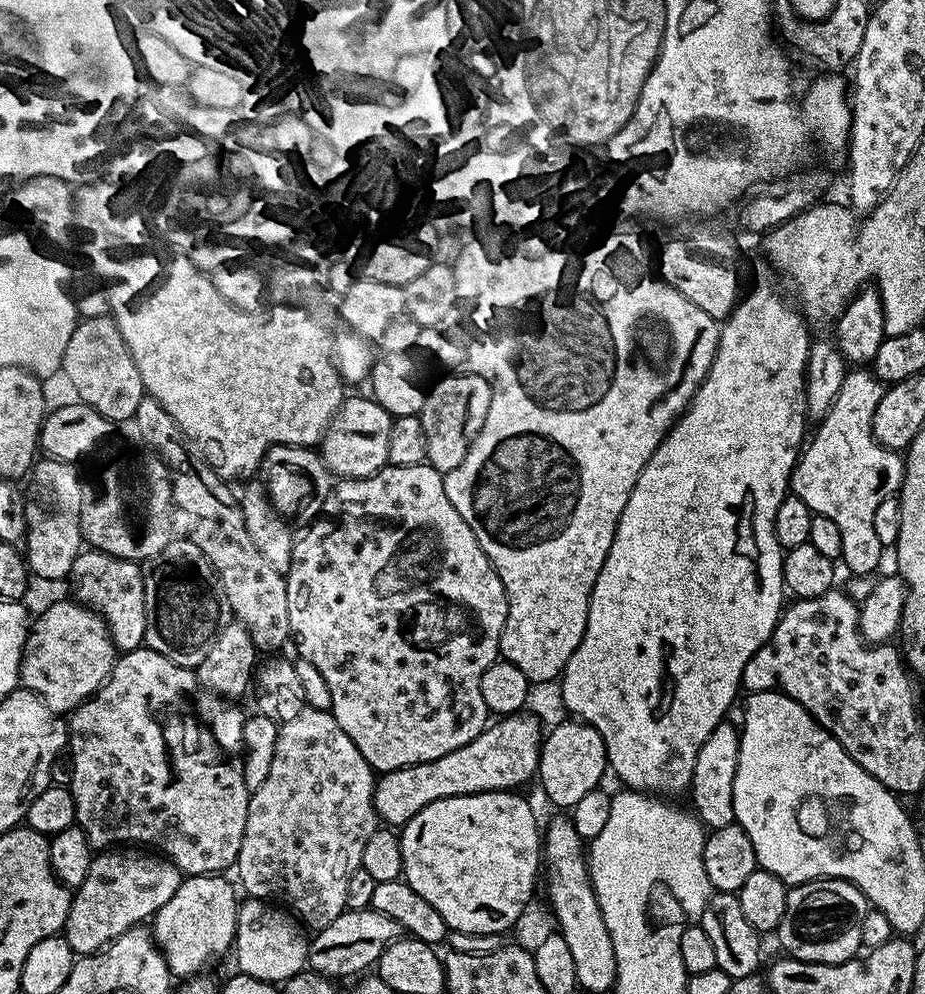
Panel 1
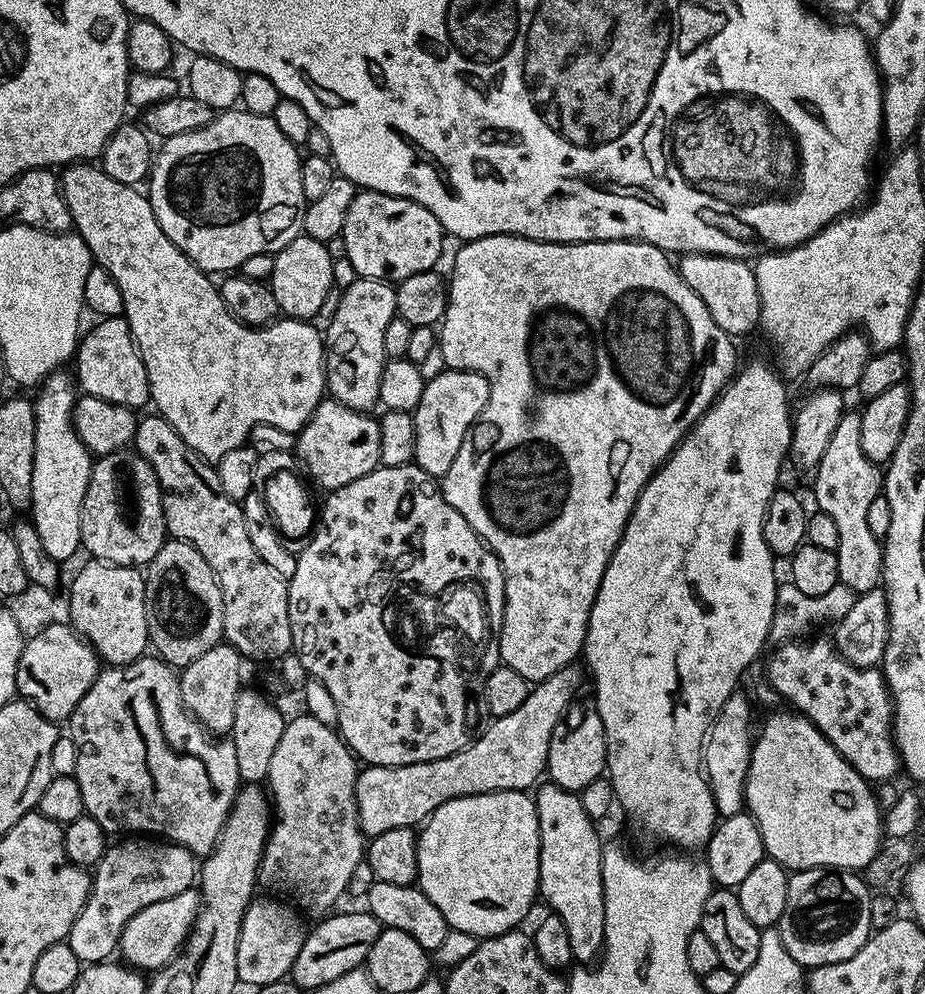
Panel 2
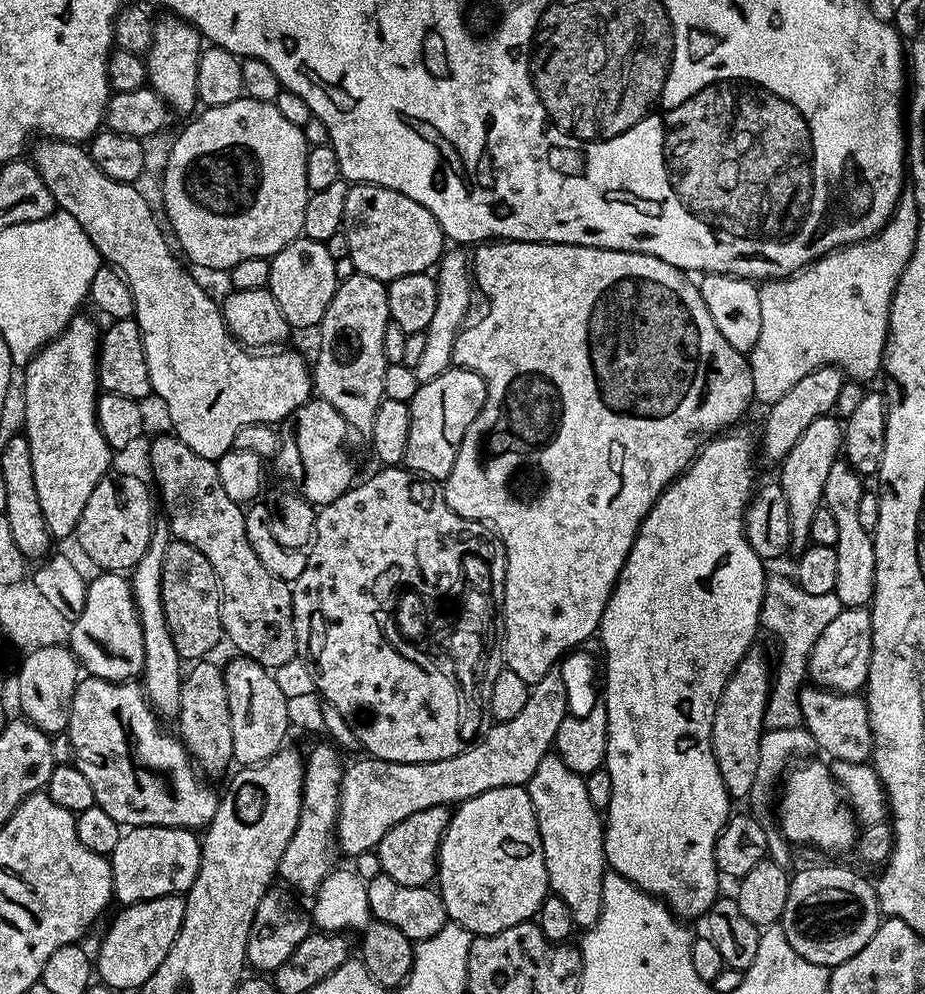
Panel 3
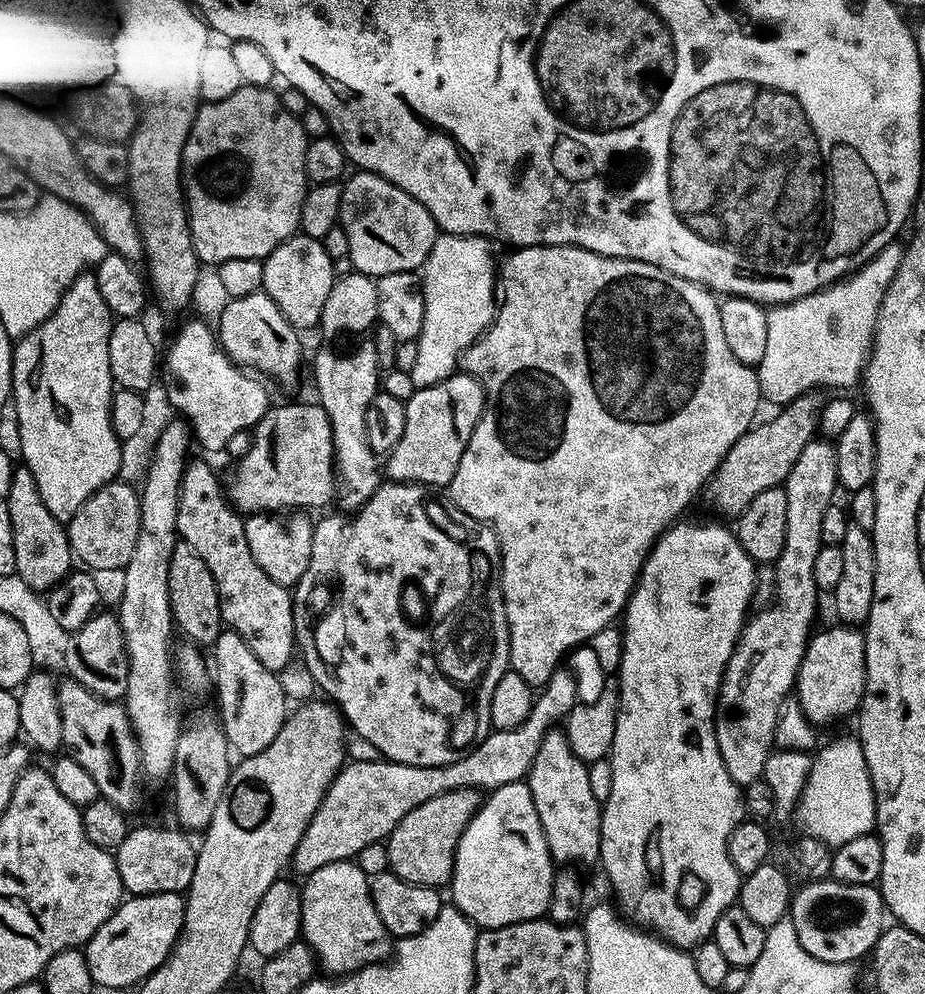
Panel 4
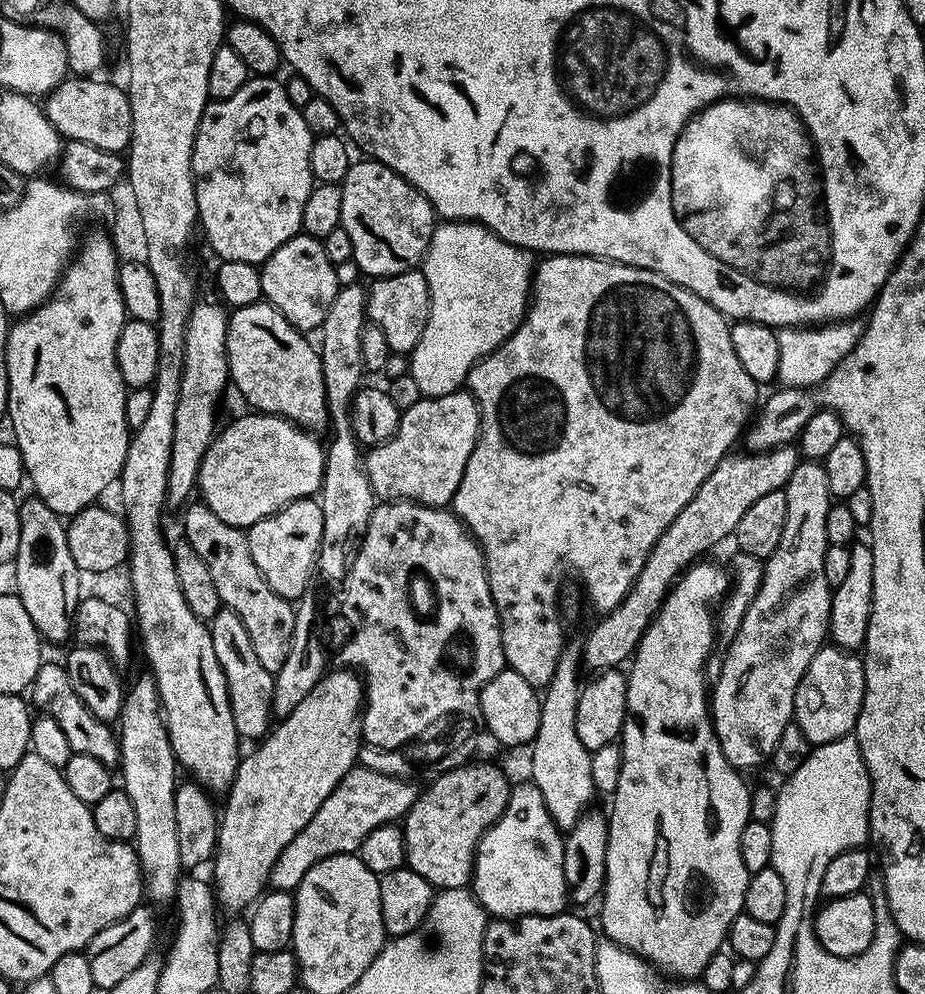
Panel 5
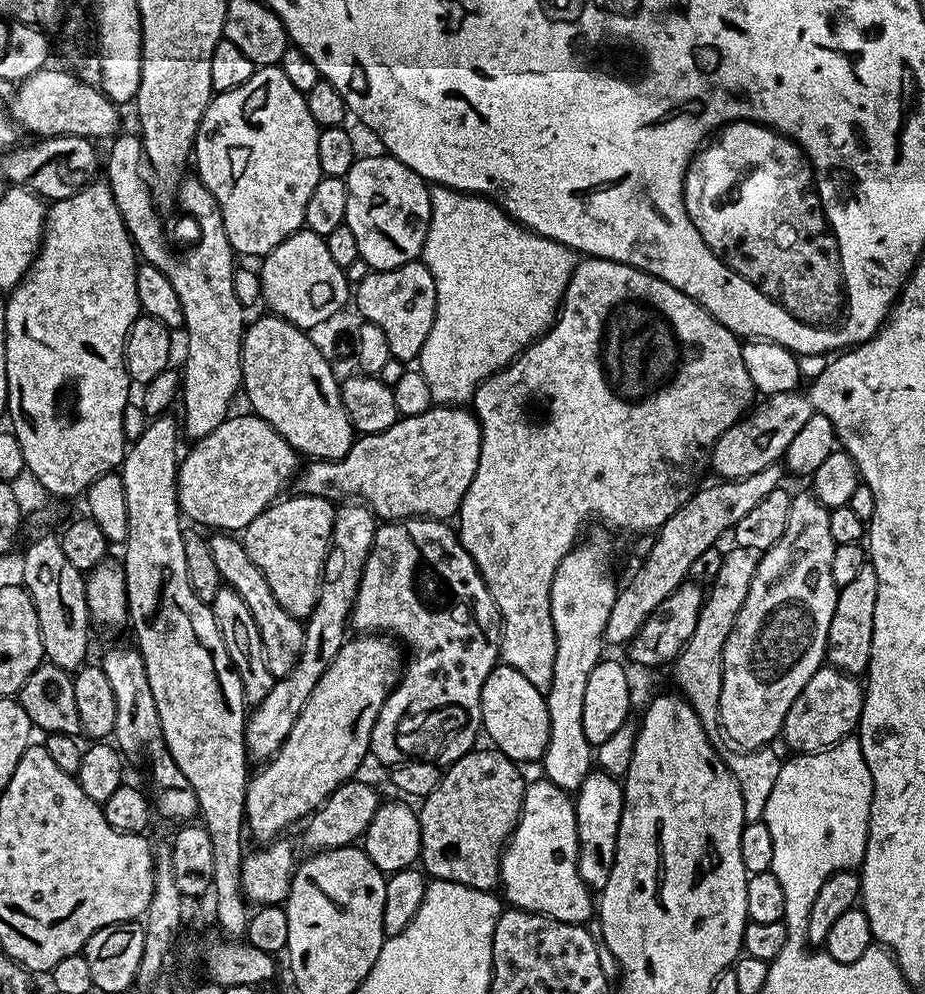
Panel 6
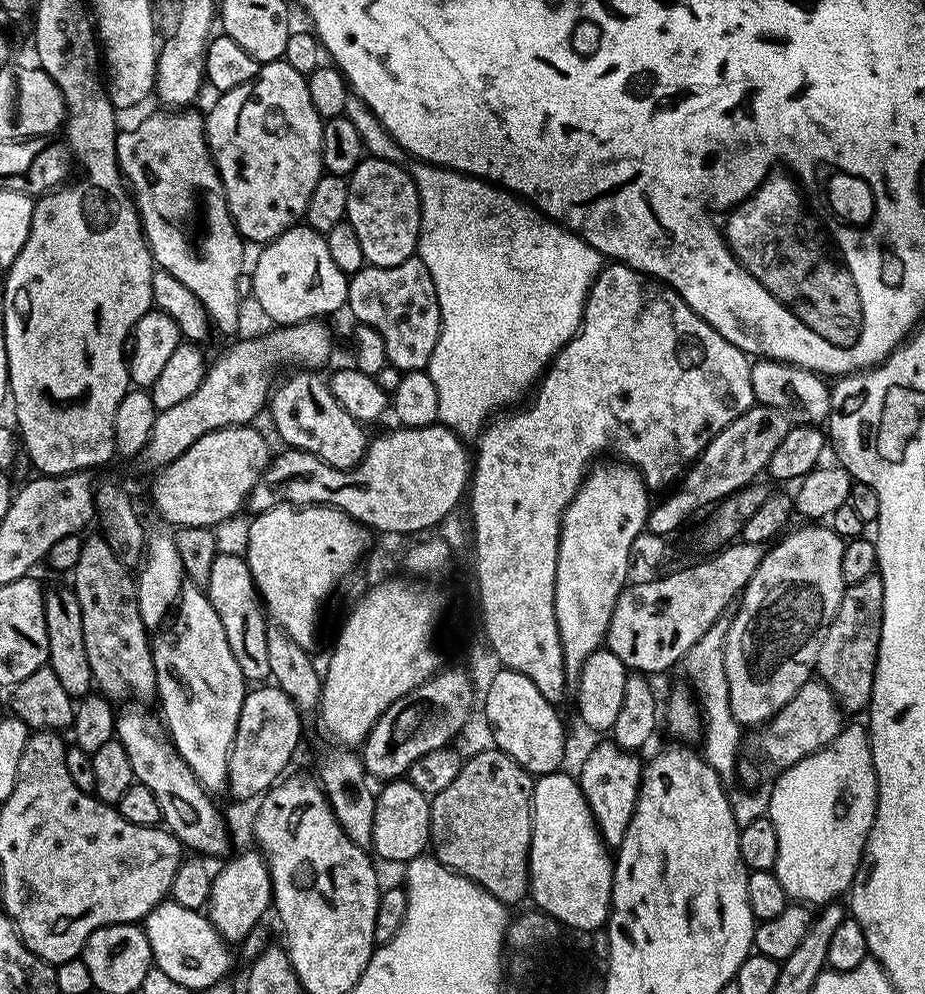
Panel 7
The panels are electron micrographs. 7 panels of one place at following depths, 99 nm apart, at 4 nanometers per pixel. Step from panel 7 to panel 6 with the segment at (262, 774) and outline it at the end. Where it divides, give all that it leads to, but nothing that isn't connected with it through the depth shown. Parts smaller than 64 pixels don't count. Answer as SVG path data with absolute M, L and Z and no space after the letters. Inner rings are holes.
M344 502L335 509L320 593L314 610L304 624L302 654L290 674L277 679L270 694L266 694L266 698L262 698L262 702L247 713L244 721L244 751L247 752L249 761L267 762L275 756L282 742L286 742L290 730L294 730L294 722L298 722L298 714L302 714L306 698L310 698L314 686L318 686L318 678L322 678L330 662L338 658L338 650L342 650L350 632L352 607L358 598L358 586L362 582L366 558L372 549L377 527L378 517L363 502Z

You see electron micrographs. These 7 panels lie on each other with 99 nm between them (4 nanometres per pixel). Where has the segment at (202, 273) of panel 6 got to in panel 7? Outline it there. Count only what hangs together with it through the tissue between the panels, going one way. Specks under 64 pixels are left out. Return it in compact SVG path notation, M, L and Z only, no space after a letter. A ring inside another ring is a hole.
M160 110L133 126L129 132L121 131L116 137L116 157L120 172L130 185L136 210L140 213L140 225L152 252L155 267L161 272L174 274L198 302L208 311L211 327L220 332L232 332L240 324L238 278L244 264L246 241L236 228L234 218L228 209L224 187L216 169L216 163L208 149L204 133L205 117L196 110Z

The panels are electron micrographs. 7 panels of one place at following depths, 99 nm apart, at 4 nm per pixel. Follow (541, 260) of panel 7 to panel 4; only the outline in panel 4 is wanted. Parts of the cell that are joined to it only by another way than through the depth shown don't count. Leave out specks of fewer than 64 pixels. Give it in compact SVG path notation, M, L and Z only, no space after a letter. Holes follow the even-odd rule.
M437 235L434 246L422 269L422 283L426 298L426 318L422 318L422 330L416 337L418 358L414 362L412 381L417 388L428 388L447 380L457 371L460 356L483 332L488 331L496 317L498 307L498 264L492 261L493 245L482 236Z

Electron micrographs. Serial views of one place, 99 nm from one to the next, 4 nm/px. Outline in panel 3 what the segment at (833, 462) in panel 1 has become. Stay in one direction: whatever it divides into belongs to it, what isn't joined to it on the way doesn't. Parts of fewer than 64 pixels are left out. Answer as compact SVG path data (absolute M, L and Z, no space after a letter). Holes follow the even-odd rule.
M838 458L830 466L830 475L826 477L823 507L834 514L838 522L838 542L835 550L838 554L838 582L836 597L844 608L863 608L871 605L872 595L876 592L876 555L872 545L873 533L862 530L858 523L858 502L862 502L866 491L865 481L854 471L847 460Z

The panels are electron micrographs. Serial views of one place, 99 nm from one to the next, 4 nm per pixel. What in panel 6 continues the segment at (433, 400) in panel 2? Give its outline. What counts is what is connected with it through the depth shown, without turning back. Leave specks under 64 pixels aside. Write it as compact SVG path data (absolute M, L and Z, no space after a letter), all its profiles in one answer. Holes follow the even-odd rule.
M433 406L427 408L422 414L417 416L405 416L398 418L390 430L379 432L378 434L360 434L353 439L352 449L340 460L312 460L299 469L294 480L294 488L302 496L321 496L333 502L344 502L349 498L355 498L371 508L372 513L381 521L391 522L393 520L411 520L413 518L427 518L429 520L447 521L448 516L455 517L460 510L460 503L470 486L474 482L474 470L478 470L478 458L480 457L480 421L467 407L464 406Z

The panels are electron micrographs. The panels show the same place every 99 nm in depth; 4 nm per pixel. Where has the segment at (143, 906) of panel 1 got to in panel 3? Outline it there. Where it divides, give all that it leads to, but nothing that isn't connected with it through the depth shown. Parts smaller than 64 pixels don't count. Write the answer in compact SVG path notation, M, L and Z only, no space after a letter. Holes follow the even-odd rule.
M142 826L128 828L121 835L118 846L110 853L112 866L112 894L115 903L127 906L136 903L136 880L145 897L175 896L187 893L192 887L200 865L201 837L191 828L171 828L170 826ZM136 852L140 861L136 864Z

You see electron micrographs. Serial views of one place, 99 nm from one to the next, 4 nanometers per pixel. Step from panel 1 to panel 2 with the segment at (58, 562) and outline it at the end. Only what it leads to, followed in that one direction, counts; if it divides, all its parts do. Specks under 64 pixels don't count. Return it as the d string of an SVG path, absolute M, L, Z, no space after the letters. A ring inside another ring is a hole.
M68 370L51 372L38 391L40 393L34 396L36 429L30 519L38 538L42 538L46 554L61 562L82 547L82 502L86 498L94 456L78 438L72 424L72 411L78 406L78 385L73 373Z

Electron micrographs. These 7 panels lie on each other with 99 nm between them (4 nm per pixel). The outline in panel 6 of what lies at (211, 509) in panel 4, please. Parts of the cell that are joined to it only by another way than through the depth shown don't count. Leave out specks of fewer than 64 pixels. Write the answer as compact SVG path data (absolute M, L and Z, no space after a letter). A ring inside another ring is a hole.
M212 534L207 537L207 541L210 546L210 558L214 558L214 562L218 565L218 574L221 581L227 587L235 590L238 598L242 598L242 602L246 602L246 606L250 606L250 614L254 614L254 623L258 625L258 634L262 638L262 650L266 658L266 666L270 666L270 674L277 678L290 674L302 654L304 624L301 617L291 616L289 612L282 610L278 598L274 598L274 590L270 590L270 582L266 582L262 570L258 570L258 566L254 566L254 562L250 562L250 554L246 554L243 539L232 534Z

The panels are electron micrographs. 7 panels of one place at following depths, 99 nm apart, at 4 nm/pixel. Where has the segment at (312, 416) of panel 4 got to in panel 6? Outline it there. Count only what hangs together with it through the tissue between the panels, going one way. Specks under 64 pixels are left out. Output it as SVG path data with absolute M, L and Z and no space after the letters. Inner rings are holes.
M255 414L248 416L229 415L210 434L195 441L188 453L183 453L176 469L176 497L180 503L181 513L188 516L196 524L205 524L208 530L223 530L228 534L236 534L248 528L258 514L267 510L281 495L284 487L293 483L298 472L298 453L270 426L263 418Z

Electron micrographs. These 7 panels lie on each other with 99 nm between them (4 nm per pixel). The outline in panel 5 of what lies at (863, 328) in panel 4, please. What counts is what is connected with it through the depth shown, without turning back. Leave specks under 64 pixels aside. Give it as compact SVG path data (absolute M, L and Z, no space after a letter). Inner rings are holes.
M859 319L829 322L823 326L801 326L783 329L778 335L778 370L776 380L785 388L815 389L854 350L860 340Z

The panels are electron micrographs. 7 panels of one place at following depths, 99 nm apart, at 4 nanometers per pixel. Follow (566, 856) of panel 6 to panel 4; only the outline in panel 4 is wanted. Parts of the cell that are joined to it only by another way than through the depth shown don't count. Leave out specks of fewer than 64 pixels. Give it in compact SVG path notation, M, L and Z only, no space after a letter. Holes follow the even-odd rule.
M519 780L491 789L483 797L474 818L470 818L462 838L458 838L450 881L451 903L480 930L538 920L548 911L553 875L554 861L542 830L542 822L538 822L538 810L534 810L534 798L527 783Z

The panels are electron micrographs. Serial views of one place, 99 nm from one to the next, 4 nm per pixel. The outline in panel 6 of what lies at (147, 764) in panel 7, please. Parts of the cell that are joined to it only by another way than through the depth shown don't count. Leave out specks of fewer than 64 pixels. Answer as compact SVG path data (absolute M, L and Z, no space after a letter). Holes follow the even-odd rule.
M135 646L108 648L104 652L104 657L99 657L98 663L114 690L115 717L112 736L115 747L125 757L133 756L136 760L149 760L152 763L151 791L154 793L154 808L159 815L161 812L166 819L176 820L175 822L195 821L200 811L198 798L186 774L178 770L178 762L174 762L164 741L158 718L158 706L154 706L154 694L150 694L150 678L146 674L140 649Z

